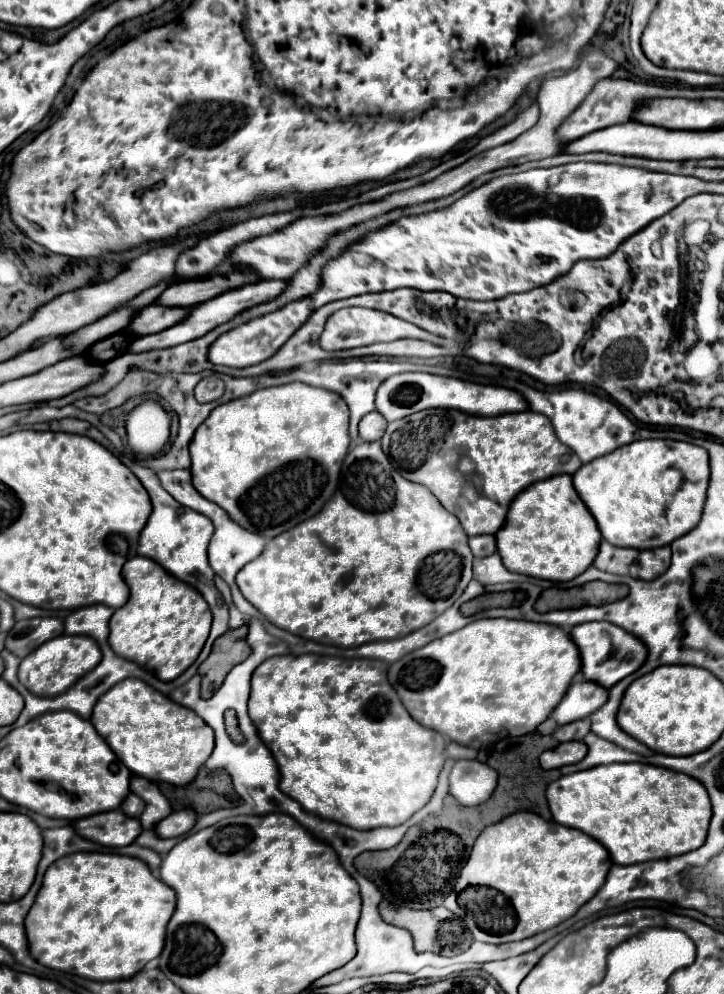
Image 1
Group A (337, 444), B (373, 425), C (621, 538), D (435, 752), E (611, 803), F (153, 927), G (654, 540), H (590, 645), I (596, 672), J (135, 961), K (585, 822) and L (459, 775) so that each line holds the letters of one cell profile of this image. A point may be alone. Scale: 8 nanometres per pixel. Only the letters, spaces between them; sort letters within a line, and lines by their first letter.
A
B
C G
D
E K
F J
H I
L

